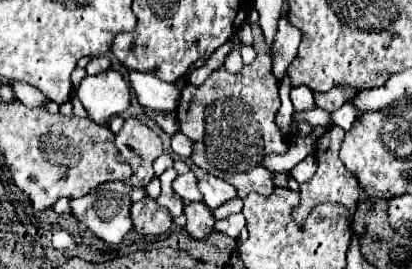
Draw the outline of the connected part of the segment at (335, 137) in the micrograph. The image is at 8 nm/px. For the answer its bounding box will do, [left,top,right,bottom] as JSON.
[293,125,361,223]

